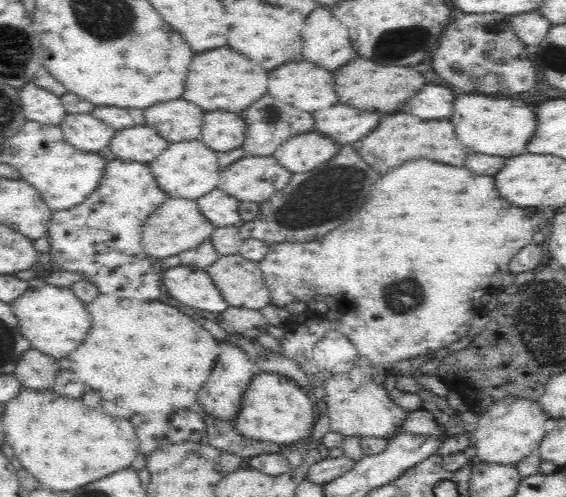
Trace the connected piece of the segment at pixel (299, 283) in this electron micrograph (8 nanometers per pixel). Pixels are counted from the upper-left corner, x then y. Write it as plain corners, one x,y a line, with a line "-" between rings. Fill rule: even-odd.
410,160
398,168
394,168
392,172
388,172
386,176
382,176
374,188
370,190
370,196
366,198
366,208
362,208
362,212
358,212
352,220
346,222
346,228
338,226
336,230
328,232
324,236
324,240
318,240
318,242
305,242
305,243
276,243
269,246
268,252
264,255
262,260
259,260
258,268
262,271
264,283
266,288
270,292
271,302
280,308
284,308
286,304
290,302
307,302
314,298
316,294
322,294
322,296
332,296
338,298
340,296
340,290
342,290
342,298
350,296
350,300
340,300
343,305
342,312
344,316
348,318
348,328
336,328
332,330
332,324
328,320
322,320
320,316
314,313
306,313
290,317
285,324
284,338
280,339
280,346
283,350
283,355
286,358
296,361
300,368
307,374
311,382
318,382
316,376
318,376
318,368
320,371
323,369
334,374
333,378
329,378
329,375
325,375
323,388
324,394
318,394
317,400
320,398
326,402
327,414
330,418
330,430
347,436
370,437
370,438
392,438
392,436
398,434
403,424
406,422
406,417
409,412
400,408
390,397
388,397
387,390
382,383
384,379
392,374
398,374
398,371
394,372
395,368
400,368
398,360
414,360
412,366
414,370
420,371
440,348
448,347
453,342
458,342
464,336
467,336
472,319
481,312
481,298
484,294
493,294
492,282
498,282
500,284
502,274
509,270
510,258
514,254
518,254
518,250
532,244
534,242
534,234
536,232
543,231
547,233
550,228
550,216
544,218
544,211
540,210
522,210
522,208
516,208
512,204
506,204
498,192
496,192
496,186
494,186
494,178
492,176
478,176
478,174
472,174
468,168
454,168
454,166
448,166
448,164
438,164
438,162
430,162
430,160
-
356,312
356,318
350,318
348,314

